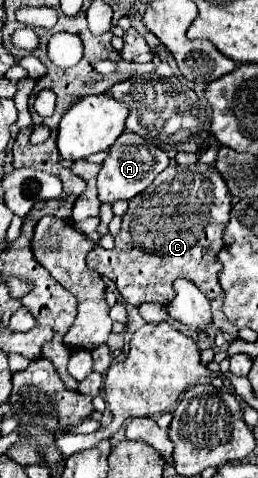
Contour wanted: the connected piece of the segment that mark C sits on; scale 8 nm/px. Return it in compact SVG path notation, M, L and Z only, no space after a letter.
M169 165L147 191L129 201L115 247L95 247L87 255L87 265L109 277L131 305L141 305L143 301L167 305L175 297L171 285L179 277L193 281L207 299L215 299L221 293L217 253L223 247L221 233L229 213L231 193L213 165Z

